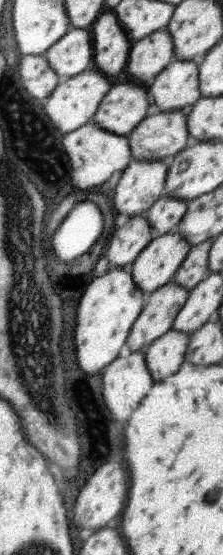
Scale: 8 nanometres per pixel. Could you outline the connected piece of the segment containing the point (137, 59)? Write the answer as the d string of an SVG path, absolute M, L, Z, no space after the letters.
M166 27L131 43L126 68L133 82L150 86L153 78L173 59L172 37Z

